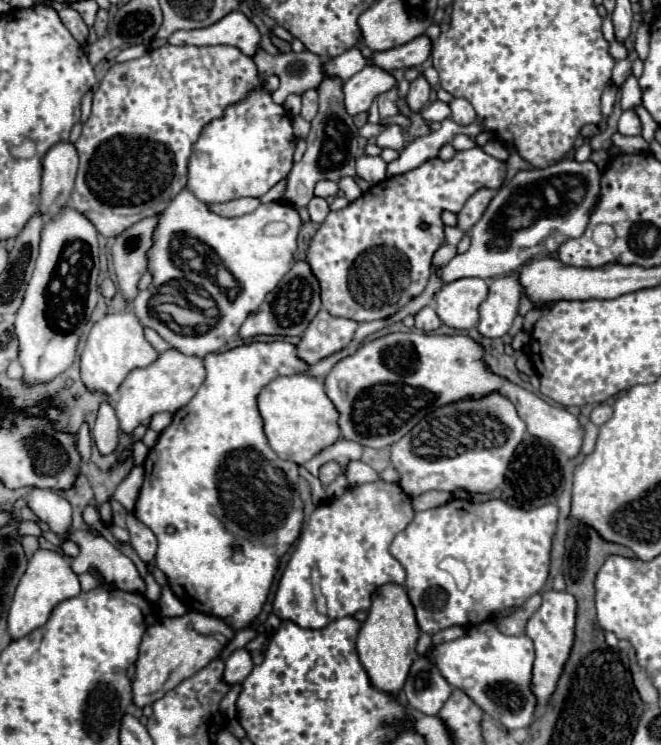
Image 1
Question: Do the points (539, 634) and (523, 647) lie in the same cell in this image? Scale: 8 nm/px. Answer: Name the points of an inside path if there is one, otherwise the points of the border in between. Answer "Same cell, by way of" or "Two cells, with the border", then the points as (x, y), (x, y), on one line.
Two cells, with the border (524, 634), (534, 643), (535, 660), (532, 668), (531, 691), (535, 696), (536, 708), (538, 710)

